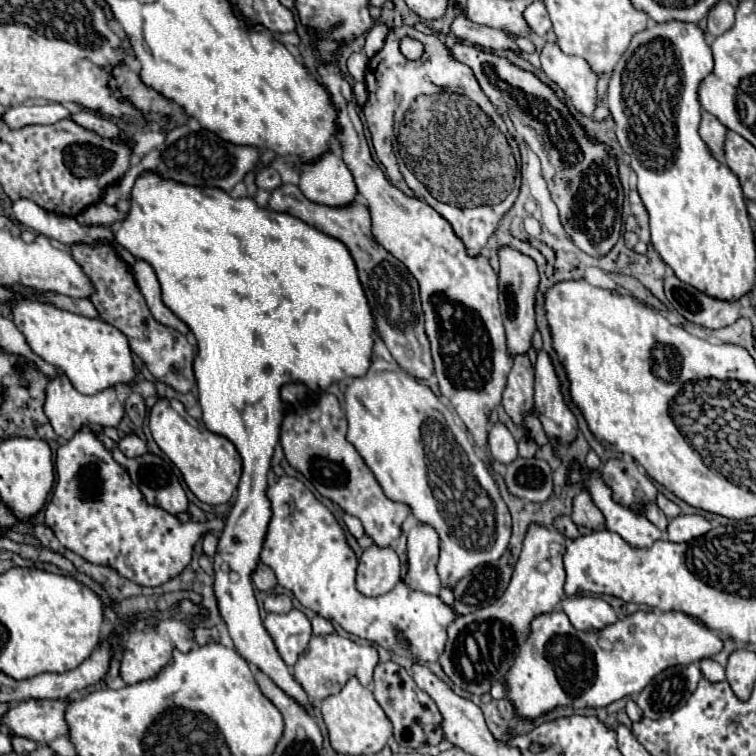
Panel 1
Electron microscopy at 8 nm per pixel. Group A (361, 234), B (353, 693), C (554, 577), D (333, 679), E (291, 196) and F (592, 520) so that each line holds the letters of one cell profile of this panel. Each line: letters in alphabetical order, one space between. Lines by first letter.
A E
B
C
D
F

